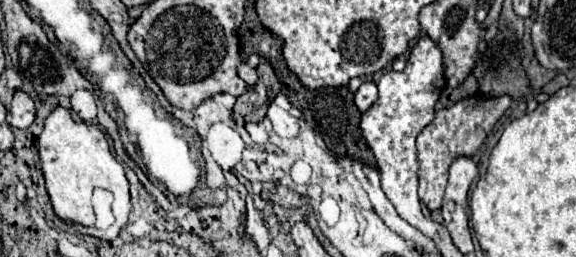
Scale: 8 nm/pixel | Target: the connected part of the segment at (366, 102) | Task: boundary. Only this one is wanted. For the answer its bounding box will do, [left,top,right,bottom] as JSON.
[354,81,378,113]

